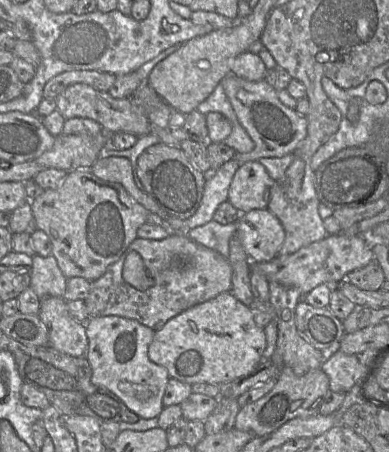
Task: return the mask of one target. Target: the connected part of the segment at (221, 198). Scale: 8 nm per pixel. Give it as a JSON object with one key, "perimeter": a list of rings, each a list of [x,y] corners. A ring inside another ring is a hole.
{"perimeter":[[[233,158],[206,177],[200,206],[194,215],[185,220],[189,229],[213,220],[218,206],[228,200],[229,187],[238,167],[238,162]]]}

